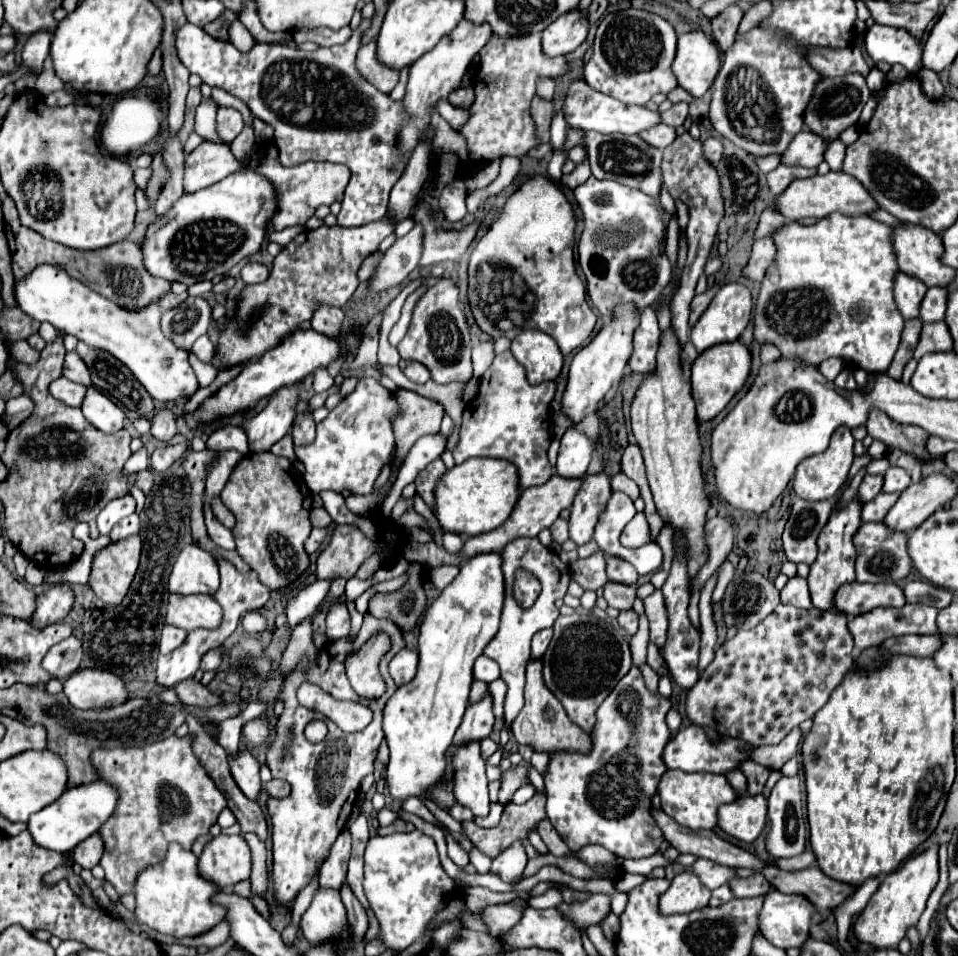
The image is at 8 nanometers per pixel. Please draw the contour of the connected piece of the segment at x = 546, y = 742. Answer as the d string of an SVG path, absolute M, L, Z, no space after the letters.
M532 658L526 666L526 686L524 686L524 708L512 722L512 734L518 740L518 744L530 744L534 750L542 752L554 752L554 750L590 750L590 736L574 726L570 718L566 718L566 710L562 710L562 704L546 690L546 684L542 682L542 662L538 658Z

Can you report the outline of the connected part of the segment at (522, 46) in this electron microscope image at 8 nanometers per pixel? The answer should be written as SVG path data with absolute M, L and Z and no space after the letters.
M492 34L488 44L480 50L480 66L474 82L474 102L468 108L470 118L460 128L466 138L468 158L462 168L468 170L478 162L490 162L500 156L522 156L536 144L534 122L530 118L530 100L536 94L536 84L542 76L558 80L570 72L566 58L546 58L540 48L540 34L502 38Z

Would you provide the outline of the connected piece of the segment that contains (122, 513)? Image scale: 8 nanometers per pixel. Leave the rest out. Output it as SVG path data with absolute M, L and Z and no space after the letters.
M122 496L122 498L116 498L116 500L110 500L102 512L98 514L96 518L96 524L98 524L98 530L102 536L108 536L110 530L126 516L134 514L136 510L136 502L132 496Z

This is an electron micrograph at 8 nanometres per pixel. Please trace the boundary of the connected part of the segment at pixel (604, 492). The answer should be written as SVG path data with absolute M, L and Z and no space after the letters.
M604 472L582 480L582 488L578 490L570 510L570 540L576 542L576 546L590 542L594 526L598 524L598 514L606 510L610 494L610 480Z

